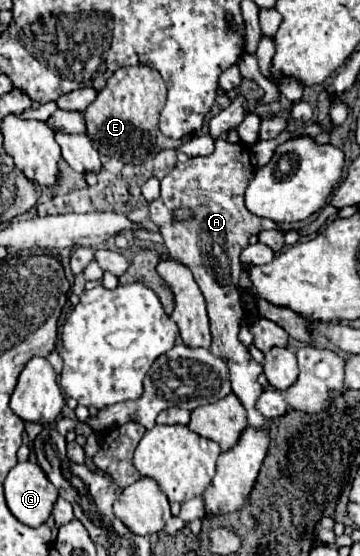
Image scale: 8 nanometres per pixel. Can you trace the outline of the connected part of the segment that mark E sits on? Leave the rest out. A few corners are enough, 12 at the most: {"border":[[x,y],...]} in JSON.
{"border":[[118,69],[84,113],[100,155],[140,165],[158,129],[166,83]]}

